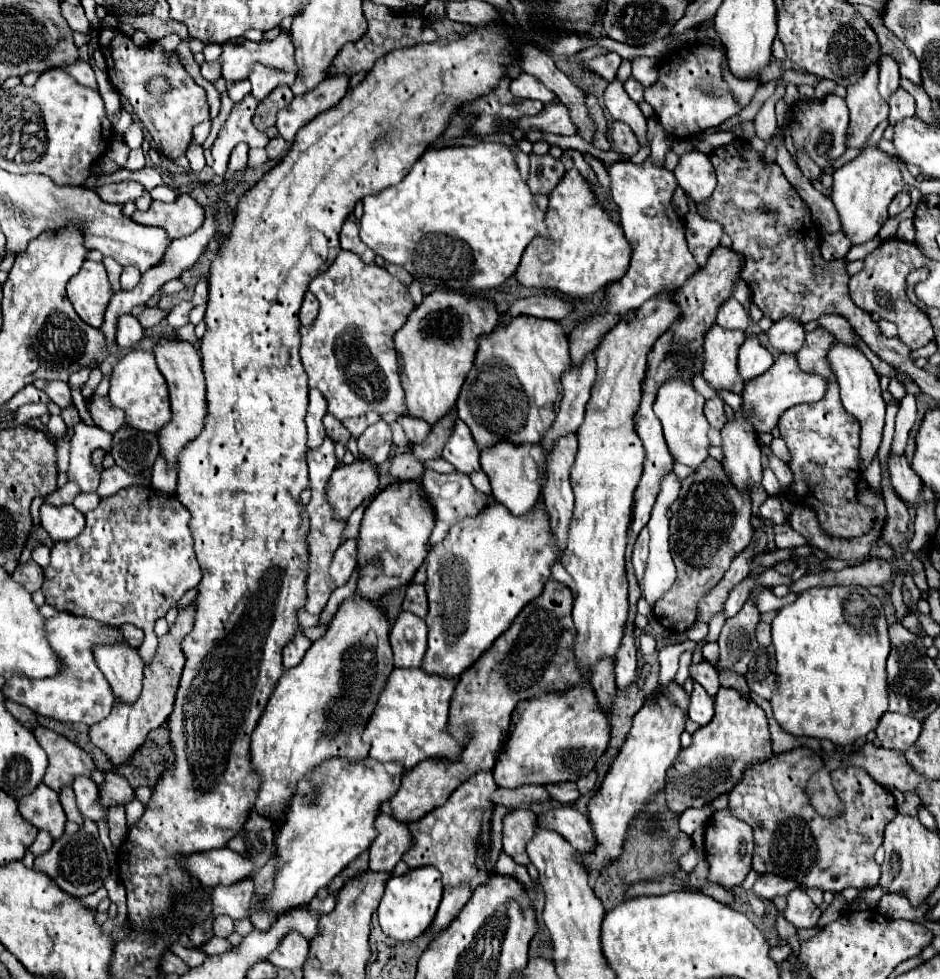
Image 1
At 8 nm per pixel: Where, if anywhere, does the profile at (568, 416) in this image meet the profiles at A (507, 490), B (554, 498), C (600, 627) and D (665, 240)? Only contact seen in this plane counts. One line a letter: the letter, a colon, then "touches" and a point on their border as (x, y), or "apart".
A: touches (543, 449)
B: touches (558, 438)
C: touches (589, 391)
D: touches (582, 358)

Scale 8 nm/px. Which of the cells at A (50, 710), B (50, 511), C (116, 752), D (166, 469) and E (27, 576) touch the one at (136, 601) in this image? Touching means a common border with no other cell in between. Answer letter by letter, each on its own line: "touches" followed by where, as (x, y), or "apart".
A: touches (88, 617)
B: touches (74, 536)
C: touches (155, 653)
D: touches (162, 493)
E: touches (42, 578)

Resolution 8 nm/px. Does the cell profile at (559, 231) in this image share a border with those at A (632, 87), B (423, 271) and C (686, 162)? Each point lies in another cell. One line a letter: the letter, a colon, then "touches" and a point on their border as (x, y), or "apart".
A: apart
B: touches (531, 241)
C: apart

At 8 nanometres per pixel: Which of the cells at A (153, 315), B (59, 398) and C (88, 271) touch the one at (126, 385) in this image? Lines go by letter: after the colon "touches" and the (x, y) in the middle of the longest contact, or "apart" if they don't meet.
A: apart
B: apart
C: apart

